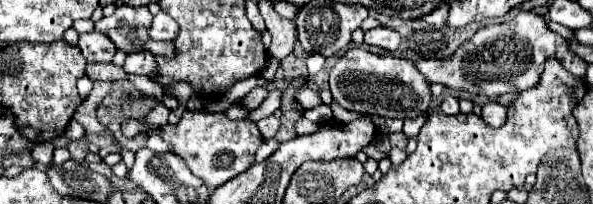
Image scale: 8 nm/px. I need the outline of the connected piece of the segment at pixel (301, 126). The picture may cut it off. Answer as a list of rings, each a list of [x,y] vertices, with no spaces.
[[[300,118],[300,120],[296,122],[296,132],[298,132],[300,136],[316,134],[316,132],[320,132],[320,128],[322,128],[322,124],[314,124],[314,122],[306,120],[306,118]]]

